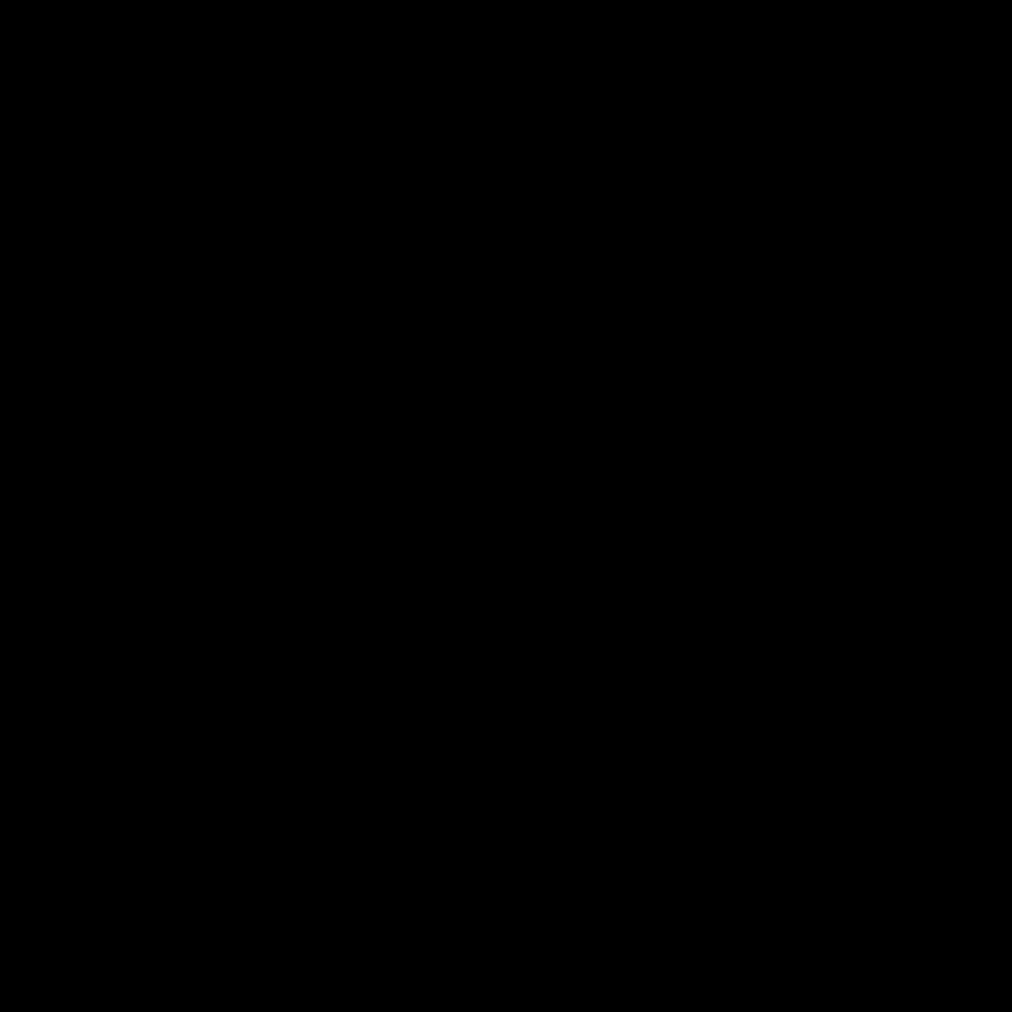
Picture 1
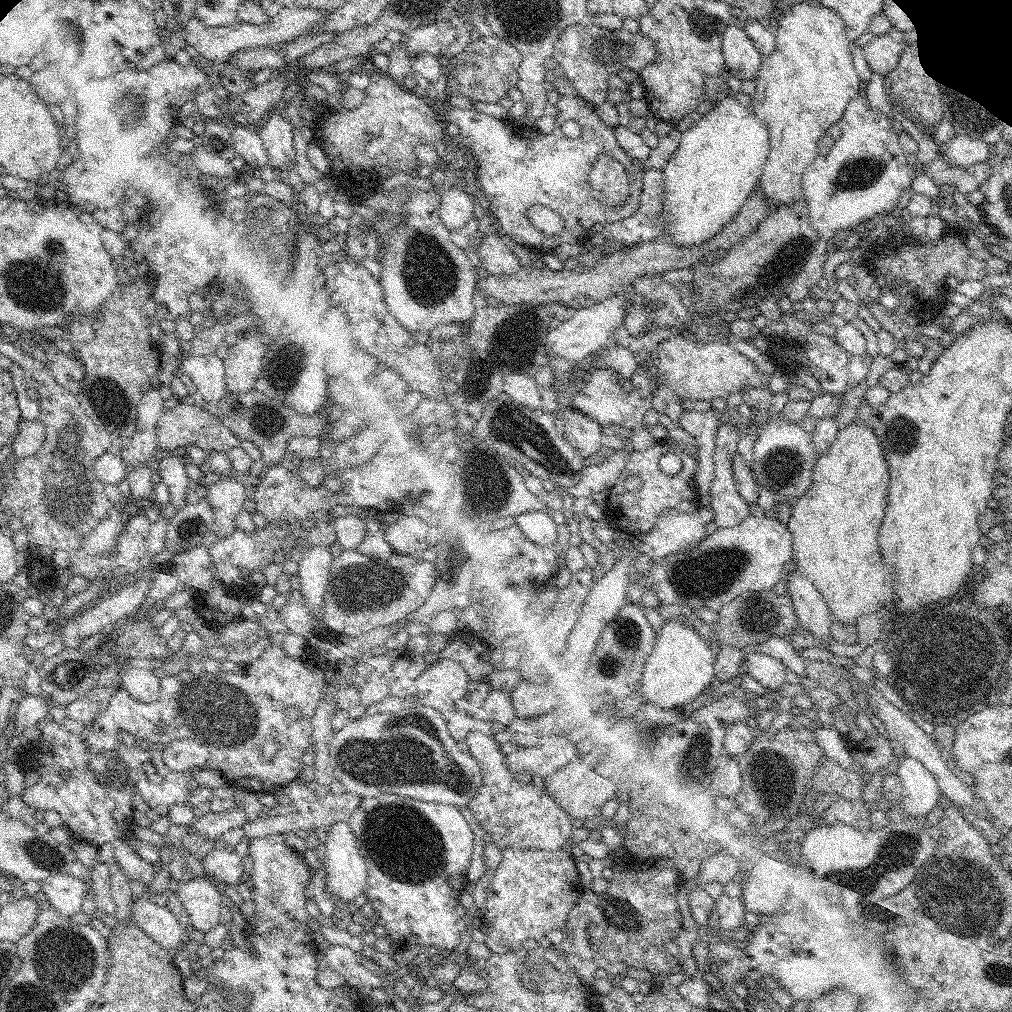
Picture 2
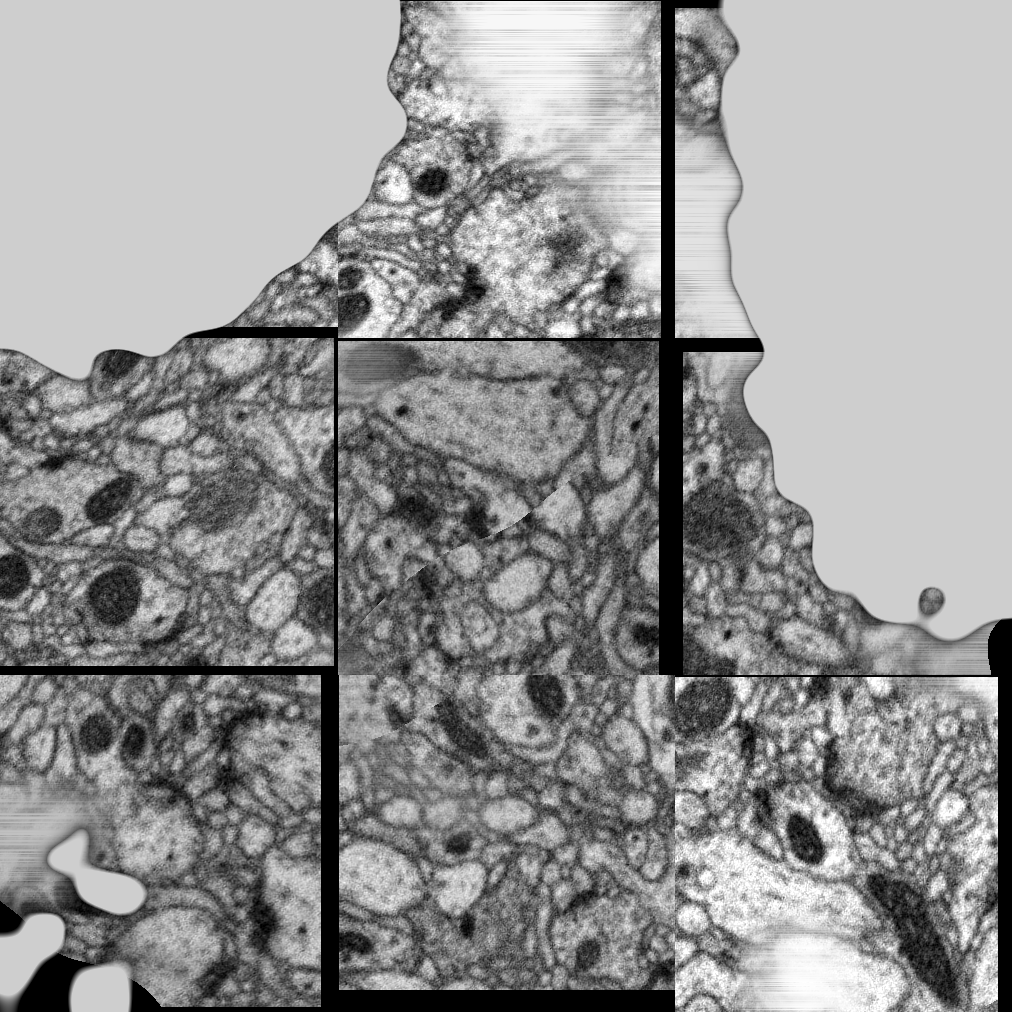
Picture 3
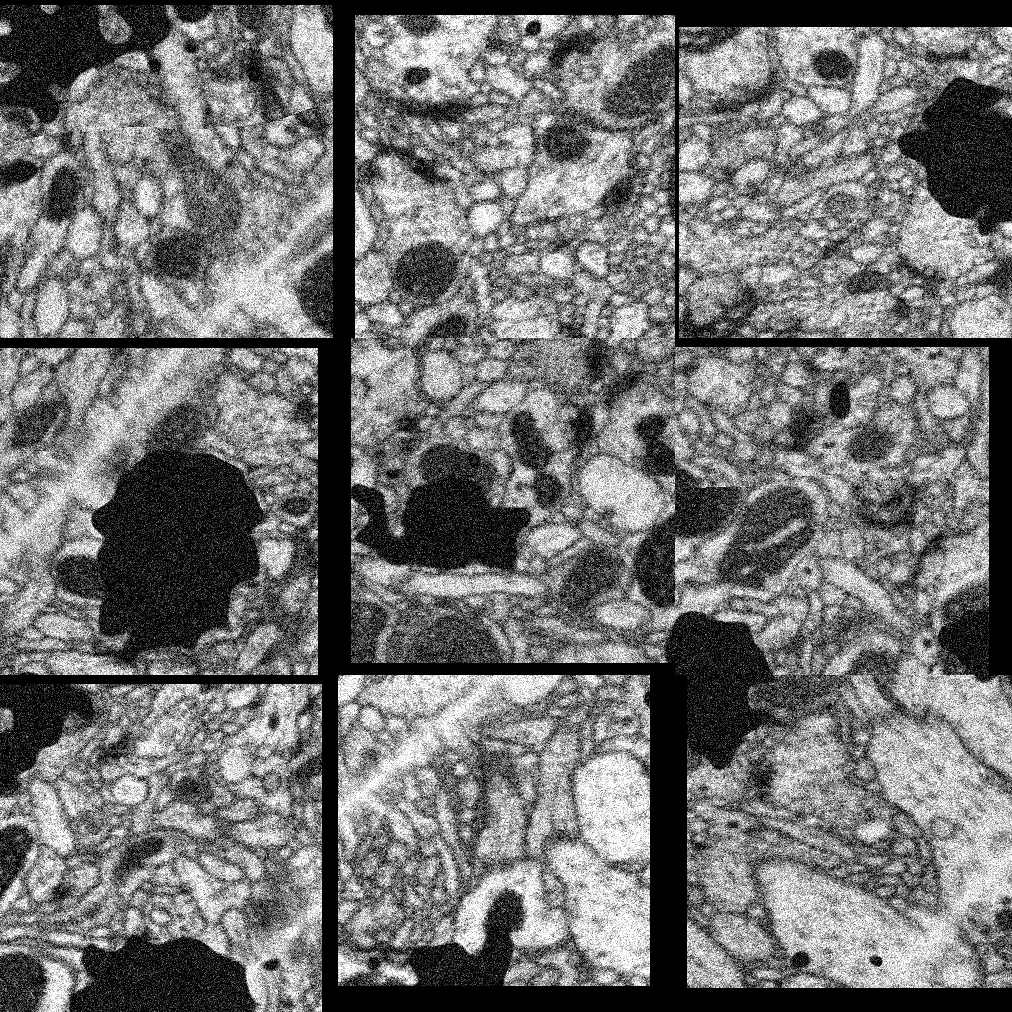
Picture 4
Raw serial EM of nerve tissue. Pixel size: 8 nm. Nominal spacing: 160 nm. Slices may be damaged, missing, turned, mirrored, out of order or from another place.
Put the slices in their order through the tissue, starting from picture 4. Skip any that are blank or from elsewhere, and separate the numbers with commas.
4, 2, 3

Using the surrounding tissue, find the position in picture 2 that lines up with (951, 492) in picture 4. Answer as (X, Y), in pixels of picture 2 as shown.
(232, 637)

